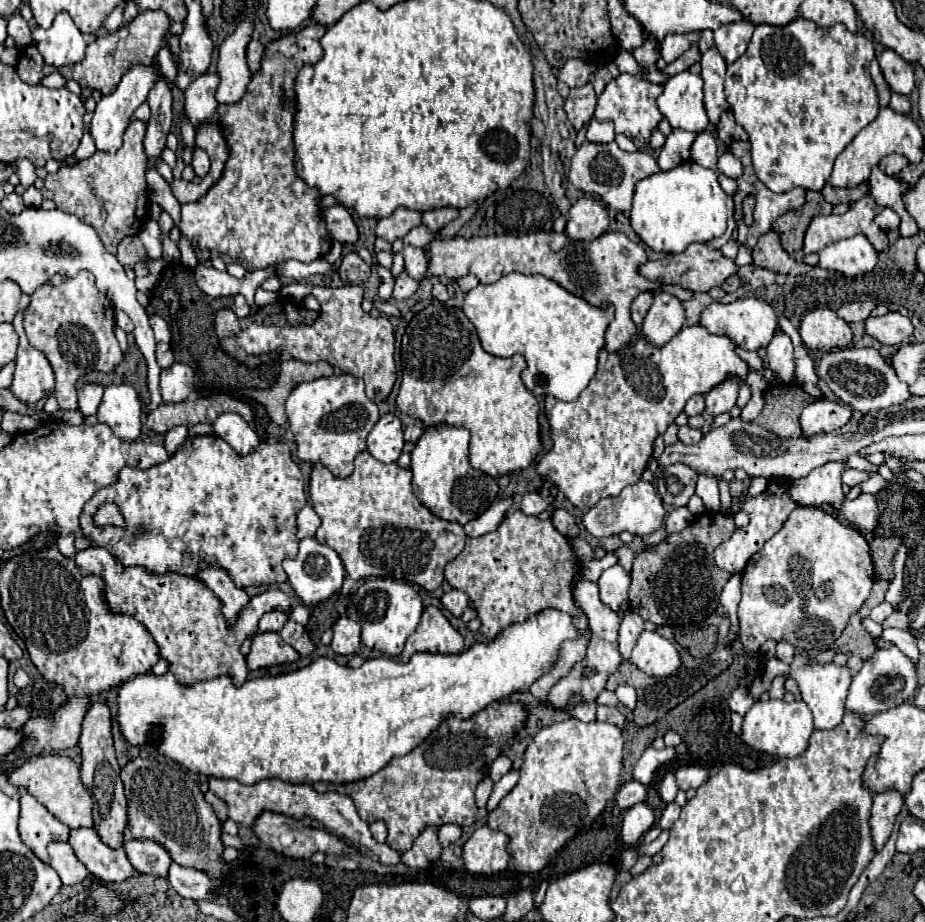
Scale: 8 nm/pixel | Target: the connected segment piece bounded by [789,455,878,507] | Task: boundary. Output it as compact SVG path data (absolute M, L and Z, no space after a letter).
M849 455L845 461L829 461L817 469L813 469L807 477L791 483L789 493L799 505L833 505L841 507L843 491L841 491L841 473L845 469L858 469L868 473L878 473L878 466L869 463L859 455Z

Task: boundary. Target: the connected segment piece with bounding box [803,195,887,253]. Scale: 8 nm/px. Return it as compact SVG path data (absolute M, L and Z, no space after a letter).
M863 195L859 201L851 203L845 215L817 215L813 217L805 233L805 253L817 253L827 243L841 241L845 237L865 235L877 251L887 249L887 233L875 225L875 215L881 207L871 195Z

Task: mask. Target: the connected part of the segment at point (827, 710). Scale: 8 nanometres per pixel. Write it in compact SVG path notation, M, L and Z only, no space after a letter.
M795 655L789 675L797 681L803 701L813 711L815 729L833 729L833 727L837 727L841 723L841 719L843 719L845 697L847 697L847 691L849 691L849 685L851 685L849 669L847 667L837 667L835 663L819 665L813 657Z

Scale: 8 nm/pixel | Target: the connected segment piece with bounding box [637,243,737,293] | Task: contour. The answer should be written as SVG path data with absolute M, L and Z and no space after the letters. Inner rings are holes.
M693 243L687 247L687 251L677 253L677 255L667 255L665 259L659 261L647 261L643 265L639 265L639 273L649 279L649 281L663 281L667 285L679 285L683 289L689 291L709 291L711 287L719 287L729 275L733 275L737 271L735 261L723 257L717 249L709 249L711 245L707 243Z

